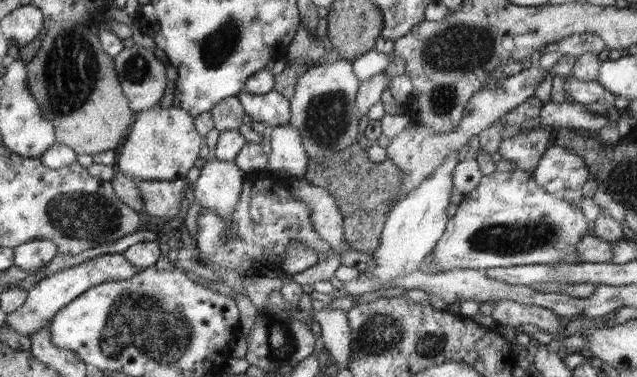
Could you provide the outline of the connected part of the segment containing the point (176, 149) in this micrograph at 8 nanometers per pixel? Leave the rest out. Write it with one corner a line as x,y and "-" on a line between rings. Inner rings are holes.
174,104
136,113
135,124
128,133
124,146
117,150
116,171
138,180
180,180
198,160
202,142
206,140
194,128
192,114

